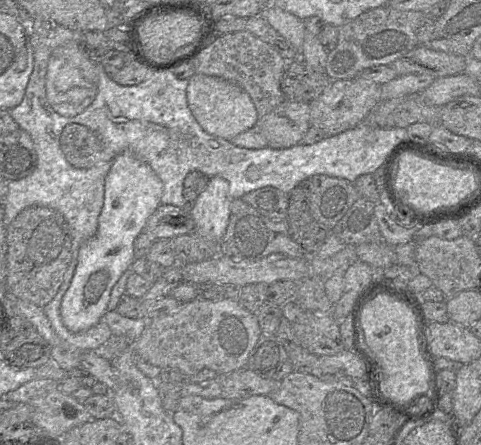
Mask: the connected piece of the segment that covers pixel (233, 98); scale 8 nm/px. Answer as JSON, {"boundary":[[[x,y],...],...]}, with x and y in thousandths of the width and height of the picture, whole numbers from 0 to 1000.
{"boundary":[[[405,164],[391,178],[387,216],[393,245],[420,290],[437,303],[474,317],[524,288],[538,267],[514,207],[495,191],[449,171]]]}

